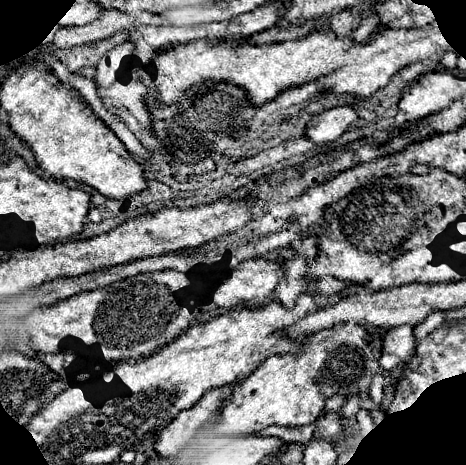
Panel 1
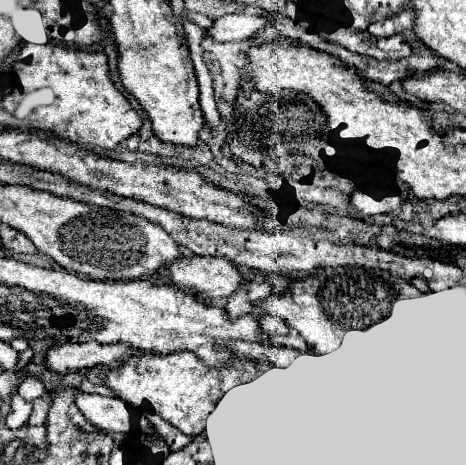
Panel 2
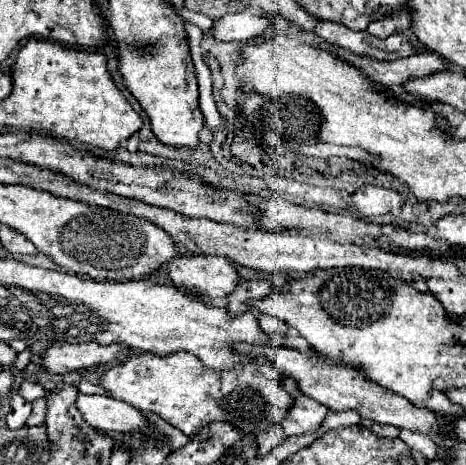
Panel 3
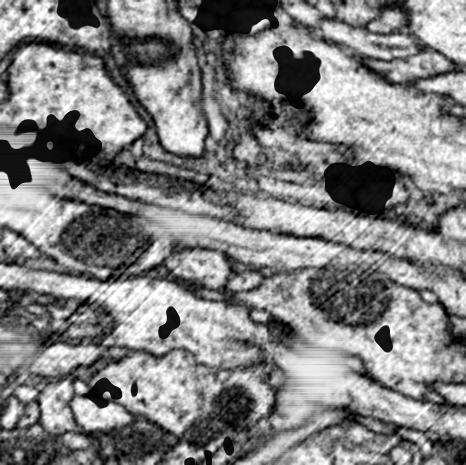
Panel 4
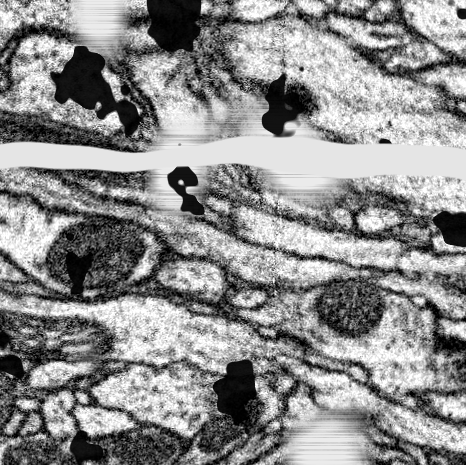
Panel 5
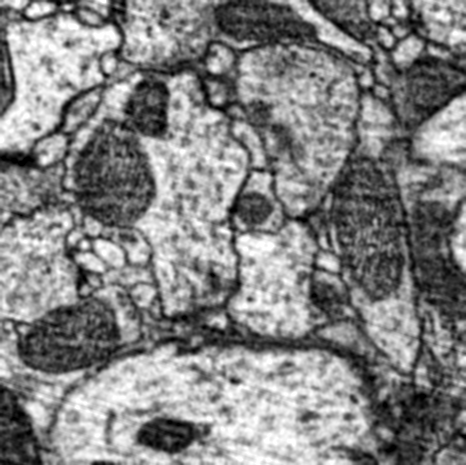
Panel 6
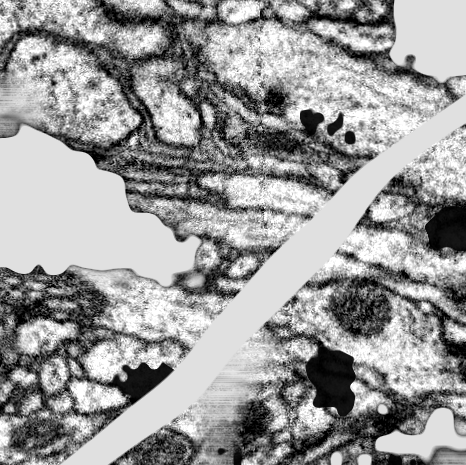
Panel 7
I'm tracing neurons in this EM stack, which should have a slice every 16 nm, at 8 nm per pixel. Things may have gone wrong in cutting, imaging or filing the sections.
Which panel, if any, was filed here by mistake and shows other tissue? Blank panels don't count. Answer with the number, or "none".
6

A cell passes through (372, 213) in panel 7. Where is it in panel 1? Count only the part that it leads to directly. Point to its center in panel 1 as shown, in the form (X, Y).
(326, 127)

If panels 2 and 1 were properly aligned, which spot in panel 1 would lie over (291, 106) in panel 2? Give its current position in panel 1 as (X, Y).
(202, 101)

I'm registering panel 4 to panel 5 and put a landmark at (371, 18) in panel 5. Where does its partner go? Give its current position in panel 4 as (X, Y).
(374, 28)

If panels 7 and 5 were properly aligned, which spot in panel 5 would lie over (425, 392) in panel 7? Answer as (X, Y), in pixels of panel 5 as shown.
(407, 389)

